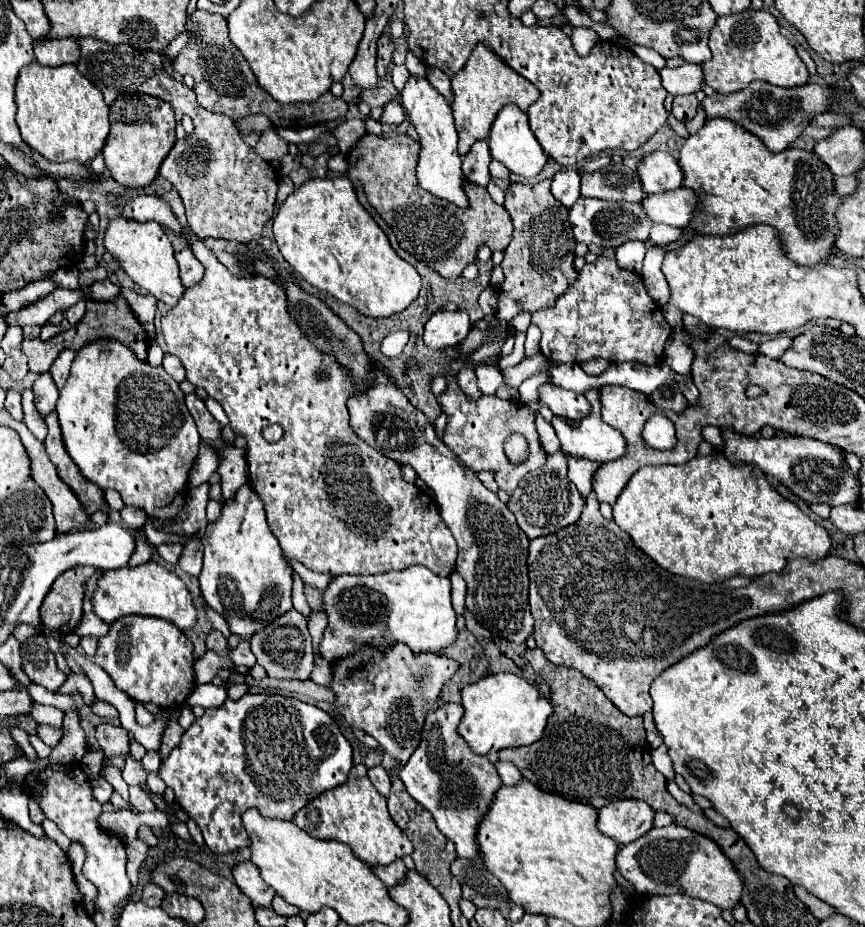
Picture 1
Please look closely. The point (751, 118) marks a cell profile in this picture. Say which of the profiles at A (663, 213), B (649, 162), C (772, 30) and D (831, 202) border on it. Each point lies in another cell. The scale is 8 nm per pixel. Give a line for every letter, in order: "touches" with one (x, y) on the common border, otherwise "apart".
A: apart
B: apart
C: touches (761, 80)
D: touches (749, 132)

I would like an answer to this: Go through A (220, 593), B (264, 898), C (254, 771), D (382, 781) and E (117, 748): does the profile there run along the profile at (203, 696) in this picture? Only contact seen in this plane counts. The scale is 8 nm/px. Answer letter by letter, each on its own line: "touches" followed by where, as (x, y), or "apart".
A: apart
B: apart
C: touches (218, 706)
D: apart
E: apart

